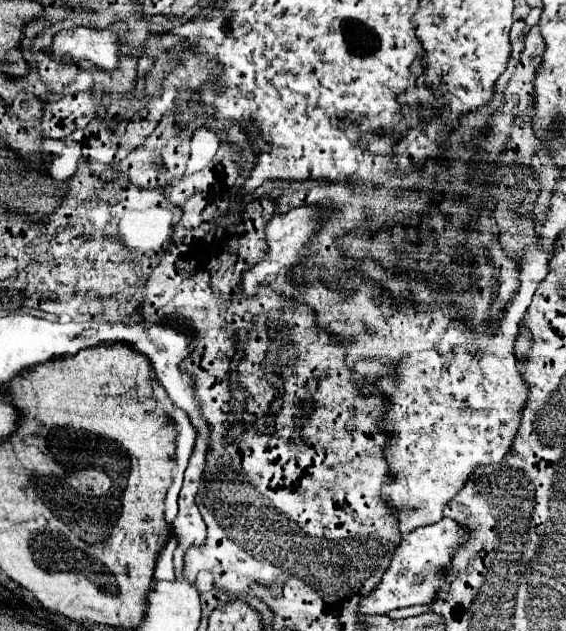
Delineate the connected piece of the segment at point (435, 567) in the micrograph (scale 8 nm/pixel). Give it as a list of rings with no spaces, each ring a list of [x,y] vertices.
[[[443,517],[439,523],[411,531],[397,547],[395,555],[391,557],[391,565],[383,573],[379,585],[359,601],[359,613],[385,615],[401,607],[429,605],[435,599],[437,589],[443,585],[441,571],[445,569],[445,565],[449,565],[451,555],[463,541],[465,541],[465,531],[453,519],[447,517]]]

